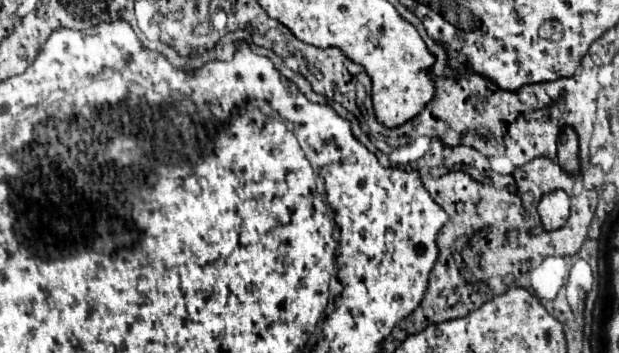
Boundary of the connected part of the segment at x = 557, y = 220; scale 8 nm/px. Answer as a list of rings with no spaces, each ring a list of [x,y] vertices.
[[[552,190],[544,194],[538,202],[538,214],[546,230],[562,228],[570,214],[570,198],[564,190]]]

